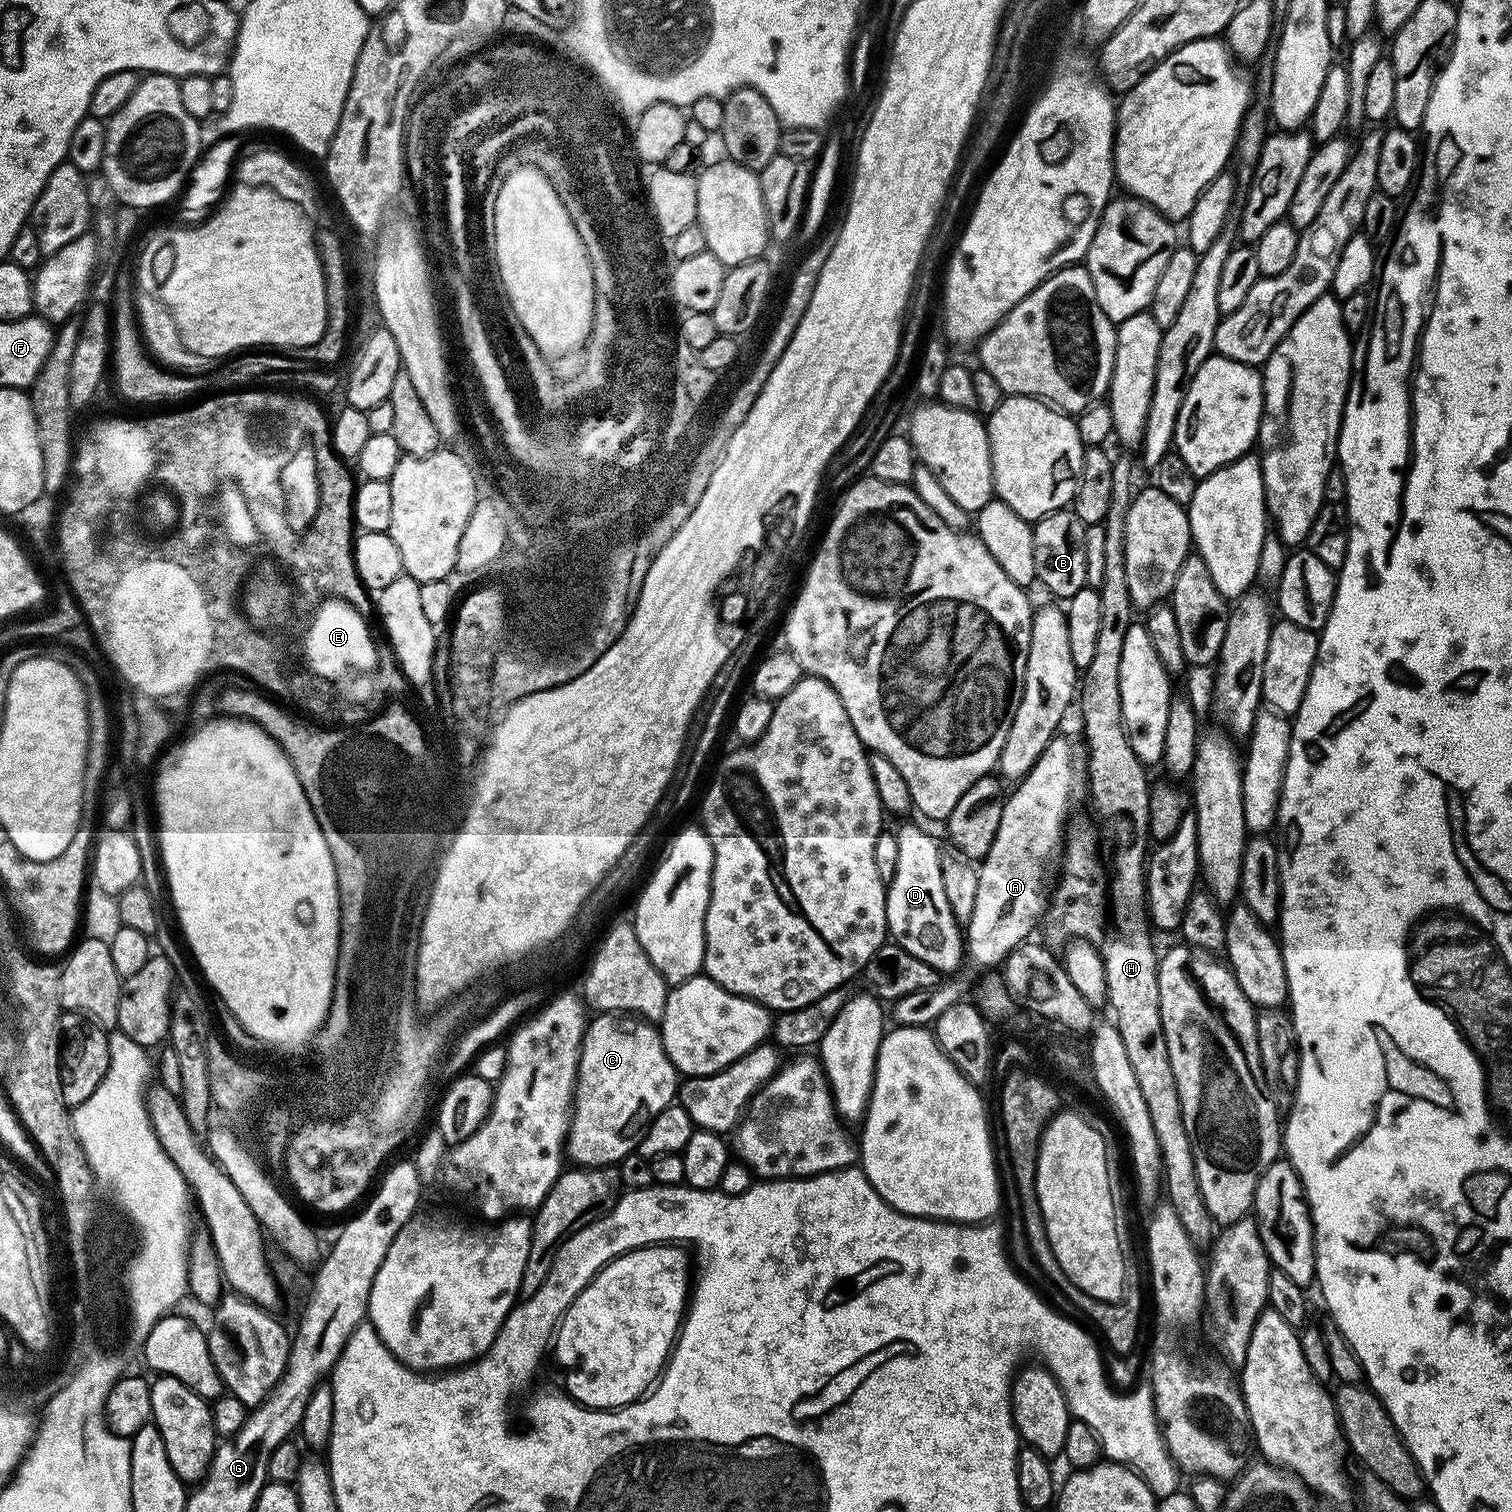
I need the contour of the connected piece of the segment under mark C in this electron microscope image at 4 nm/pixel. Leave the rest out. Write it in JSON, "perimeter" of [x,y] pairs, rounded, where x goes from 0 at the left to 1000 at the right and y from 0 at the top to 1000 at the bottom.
{"perimeter":[[[418,671],[392,671],[386,681],[386,688],[384,692],[378,742],[376,745],[375,767],[379,771],[388,772],[409,771],[411,766],[421,761],[423,752],[431,739],[438,737],[438,734],[445,730],[448,725],[448,710],[440,697],[437,681],[433,677]]]}

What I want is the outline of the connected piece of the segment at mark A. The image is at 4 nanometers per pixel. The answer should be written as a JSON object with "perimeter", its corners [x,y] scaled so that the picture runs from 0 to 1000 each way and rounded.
{"perimeter":[[[699,485],[696,487],[694,491],[692,493],[692,496],[688,501],[687,501],[687,504],[683,509],[679,511],[677,513],[677,515],[674,517],[671,519],[672,521],[669,524],[669,527],[665,528],[663,530],[663,534],[662,536],[662,543],[660,544],[660,549],[659,551],[657,552],[657,558],[654,561],[654,563],[650,567],[649,571],[647,572],[647,574],[647,589],[646,589],[646,593],[644,595],[644,602],[644,606],[642,607],[640,611],[639,612],[639,635],[640,637],[642,638],[644,638],[646,640],[653,640],[651,642],[656,642],[658,639],[663,638],[664,635],[666,634],[668,630],[671,628],[671,627],[674,626],[675,624],[677,624],[682,620],[683,616],[685,614],[685,610],[688,608],[689,606],[691,605],[692,601],[694,600],[694,598],[694,585],[693,587],[693,577],[696,577],[698,575],[699,576],[700,572],[702,571],[702,569],[702,562],[704,560],[705,558],[705,547],[704,548],[704,544],[706,542],[706,536],[709,534],[709,526],[712,524],[712,518],[715,518],[716,516],[716,511],[718,510],[718,508],[718,495],[715,491],[714,489],[712,489],[706,489],[704,487],[704,485]]]}

